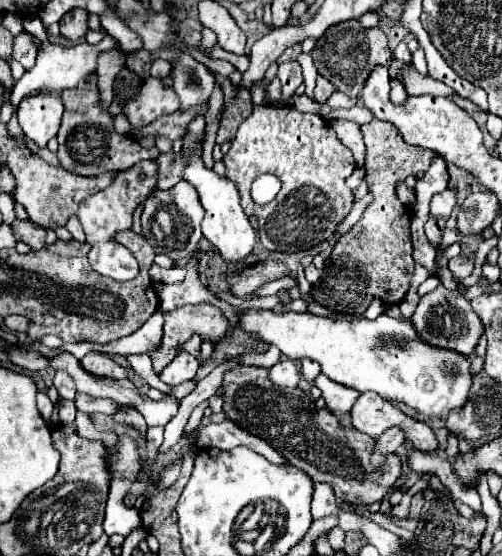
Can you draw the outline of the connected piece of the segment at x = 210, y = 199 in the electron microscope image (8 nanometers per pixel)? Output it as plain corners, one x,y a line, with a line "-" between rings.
198,116
194,122
190,122
188,132
184,136
184,152
188,158
188,168
184,172
184,178
198,190
200,194
200,202
206,210
206,216
202,220
202,234
206,236
206,240
216,248
216,252
220,254
220,258
228,264
232,262
240,262
242,258
246,258
256,244
256,234
254,228
248,222
248,216
242,212
240,206
240,196
236,186
228,180
218,176
214,170
208,170
202,162
202,138
204,138
204,116

